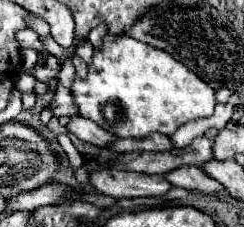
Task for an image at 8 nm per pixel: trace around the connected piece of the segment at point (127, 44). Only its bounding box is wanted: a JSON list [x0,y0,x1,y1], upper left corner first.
[70,35,216,139]

